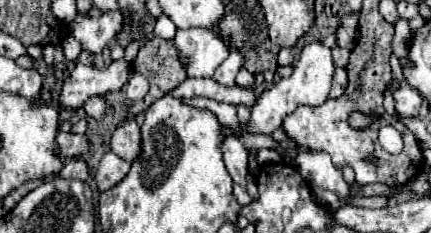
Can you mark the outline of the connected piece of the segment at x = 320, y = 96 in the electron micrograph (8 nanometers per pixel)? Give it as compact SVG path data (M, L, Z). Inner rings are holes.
M320 41L306 45L300 53L300 59L298 59L296 67L294 67L294 75L288 77L288 79L276 81L272 89L264 91L258 97L258 103L250 109L250 123L248 123L246 131L270 135L272 131L280 129L282 119L286 115L290 115L298 105L310 105L310 107L322 105L328 99L330 85L332 85L332 79L334 79L334 71L336 71L336 65L334 65L330 47L322 45Z

